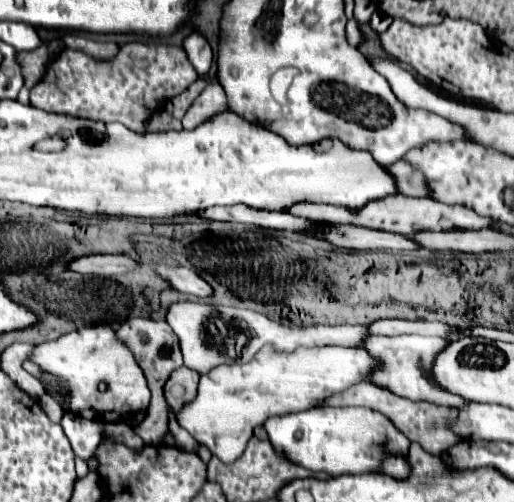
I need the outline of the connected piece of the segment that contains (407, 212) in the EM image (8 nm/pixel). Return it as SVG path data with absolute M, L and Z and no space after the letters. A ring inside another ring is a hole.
M394 195L384 197L382 201L370 201L370 205L358 209L358 213L350 213L348 209L338 209L336 205L294 205L294 209L286 209L288 213L294 213L296 217L310 217L310 221L326 221L326 223L354 223L370 229L382 229L390 233L414 233L414 231L450 231L450 229L490 229L492 221L486 217L480 217L472 209L466 209L462 205L444 205L438 201L432 201L428 197L406 197L406 195Z

